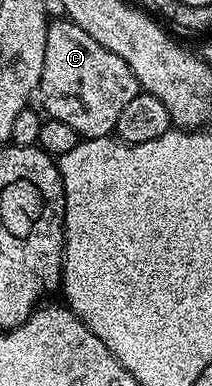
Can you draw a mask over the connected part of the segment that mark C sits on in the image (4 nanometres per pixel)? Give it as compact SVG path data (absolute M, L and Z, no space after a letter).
M67 19L59 20L49 24L46 35L46 59L38 90L38 97L44 100L43 112L53 121L74 127L81 139L109 136L126 103L142 92L138 79L114 51L106 51L82 27Z

